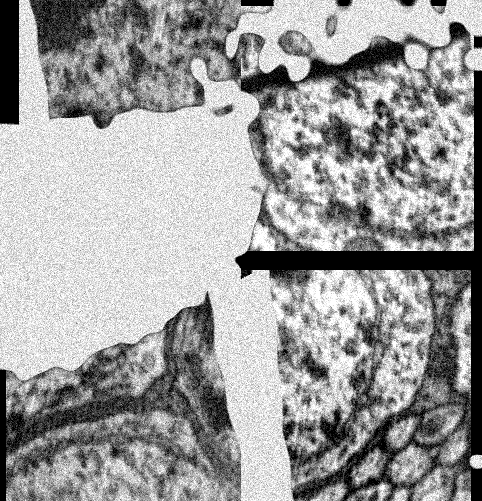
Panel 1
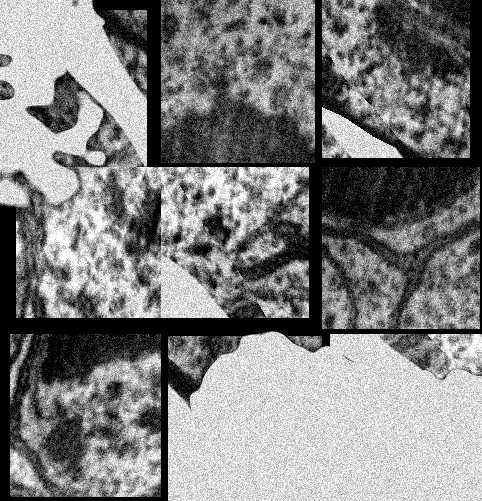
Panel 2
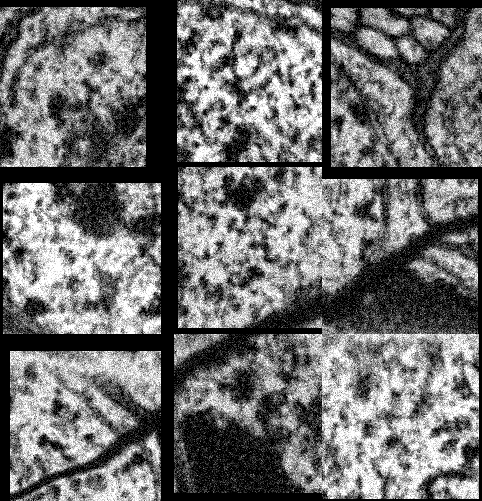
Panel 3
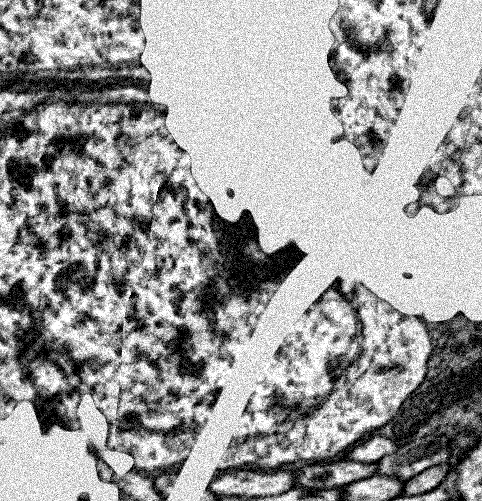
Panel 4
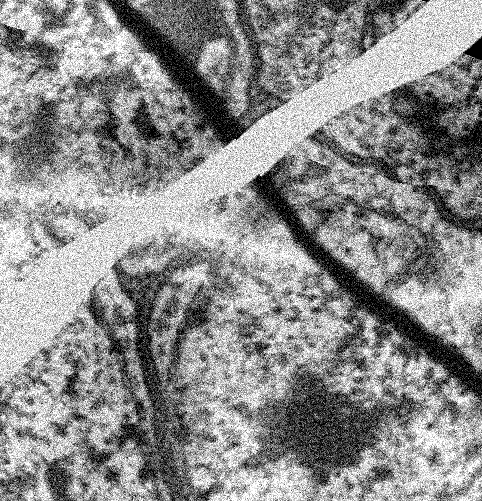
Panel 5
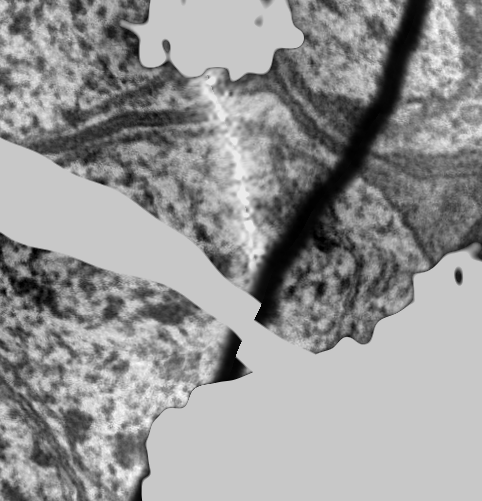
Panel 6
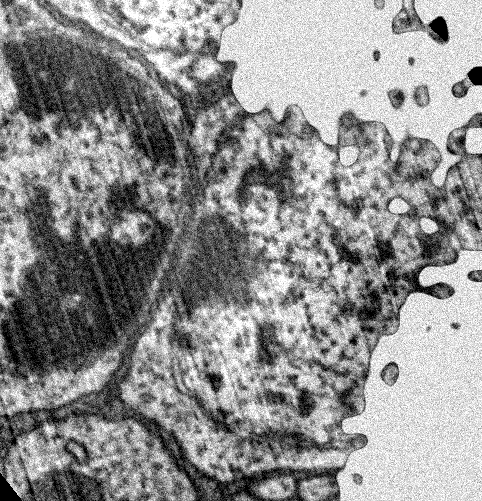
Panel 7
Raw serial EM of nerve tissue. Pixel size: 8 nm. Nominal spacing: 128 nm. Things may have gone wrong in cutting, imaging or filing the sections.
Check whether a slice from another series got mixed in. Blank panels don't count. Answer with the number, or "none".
none

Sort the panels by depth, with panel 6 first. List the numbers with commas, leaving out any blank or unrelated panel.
6, 4, 1, 7, 2, 3, 5

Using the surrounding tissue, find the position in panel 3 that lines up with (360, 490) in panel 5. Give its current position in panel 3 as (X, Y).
(38, 125)

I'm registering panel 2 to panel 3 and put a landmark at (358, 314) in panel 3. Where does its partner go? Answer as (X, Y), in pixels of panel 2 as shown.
(199, 157)

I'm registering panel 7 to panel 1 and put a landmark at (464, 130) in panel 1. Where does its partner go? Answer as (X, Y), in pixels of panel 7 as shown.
(327, 354)

